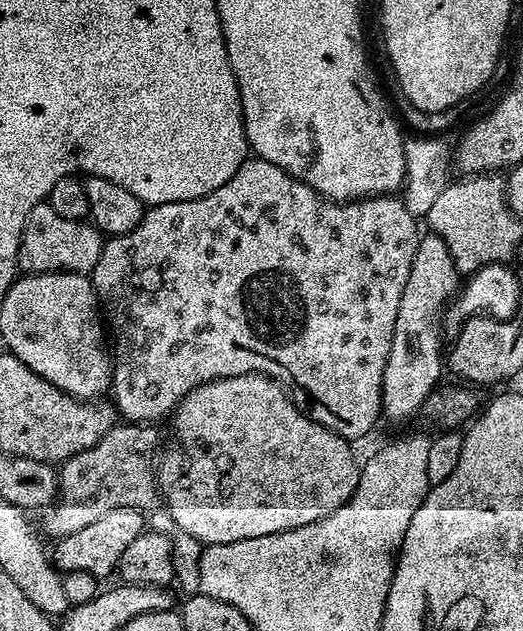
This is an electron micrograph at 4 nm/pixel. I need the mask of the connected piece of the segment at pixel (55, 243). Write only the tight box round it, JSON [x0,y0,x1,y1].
[17,202,105,274]

